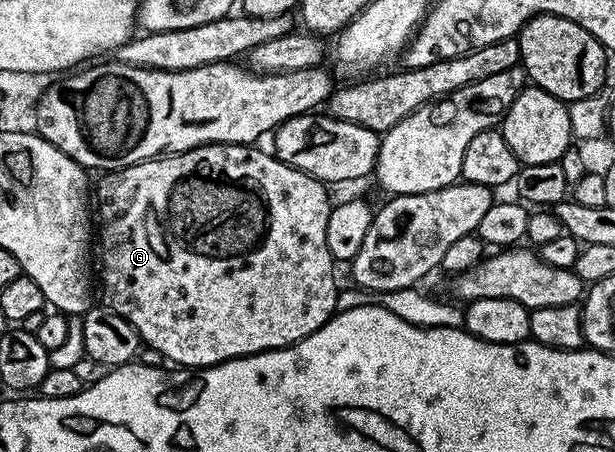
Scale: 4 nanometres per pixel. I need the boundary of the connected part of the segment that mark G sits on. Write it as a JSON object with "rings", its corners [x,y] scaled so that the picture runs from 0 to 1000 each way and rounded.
{"rings":[[[337,316],[330,325],[315,325],[312,334],[293,334],[289,338],[272,338],[263,347],[237,352],[234,361],[224,361],[215,369],[203,369],[197,378],[184,378],[166,389],[161,405],[161,485],[158,476],[158,546],[167,553],[167,653],[172,677],[180,681],[184,692],[203,701],[216,728],[223,728],[228,752],[239,759],[259,785],[267,785],[273,794],[270,801],[278,808],[289,808],[298,816],[322,816],[325,812],[351,812],[356,803],[364,803],[374,794],[390,794],[395,785],[416,785],[426,777],[447,777],[454,768],[470,768],[473,761],[502,746],[522,719],[528,719],[532,708],[548,688],[548,633],[545,635],[545,591],[548,575],[538,566],[535,542],[528,533],[528,507],[535,507],[535,471],[541,456],[541,440],[532,434],[533,416],[520,396],[511,396],[507,387],[499,387],[493,378],[476,374],[467,361],[457,358],[446,341],[433,343],[428,334],[420,334],[420,323],[400,316]]]}

